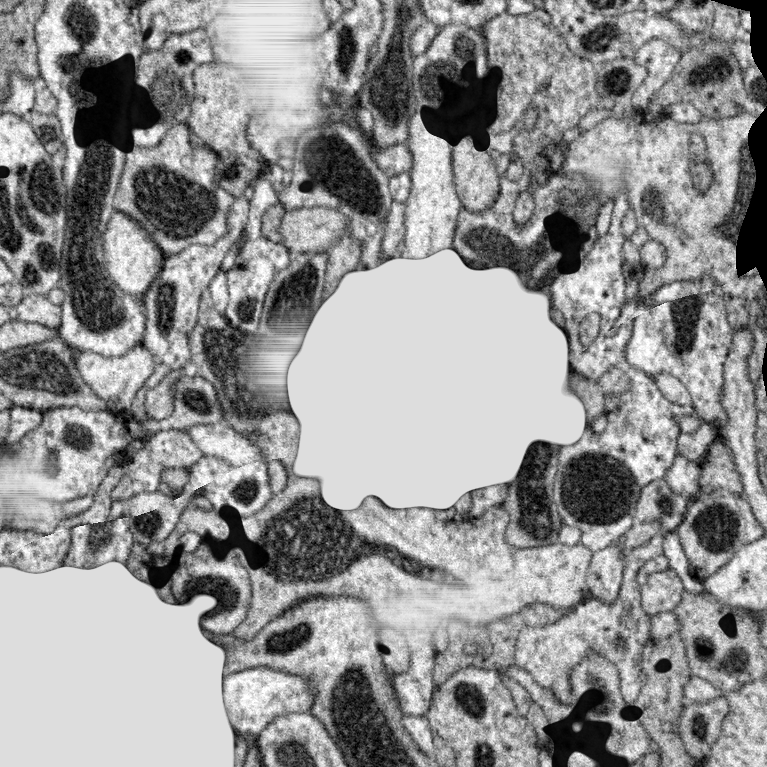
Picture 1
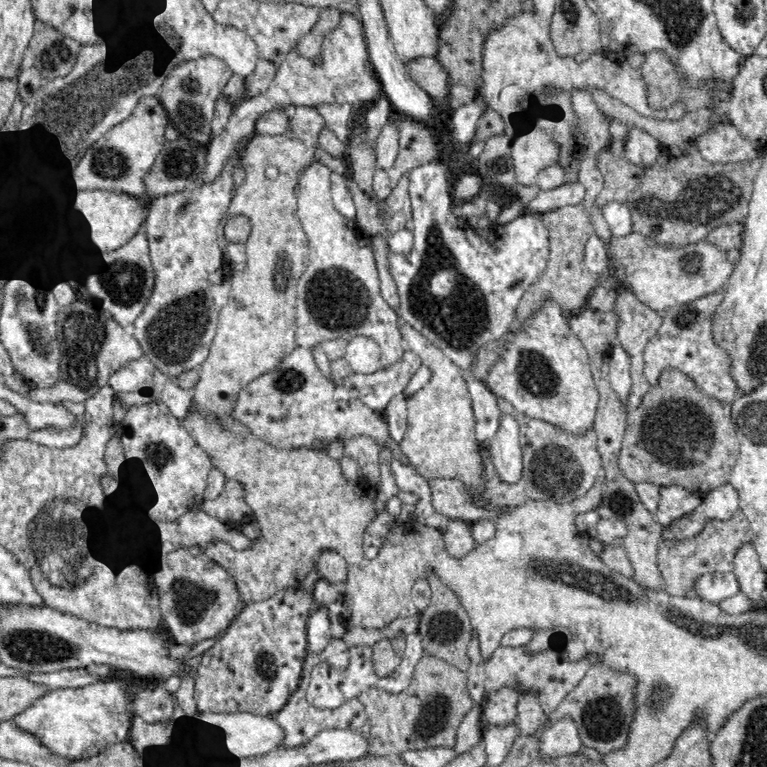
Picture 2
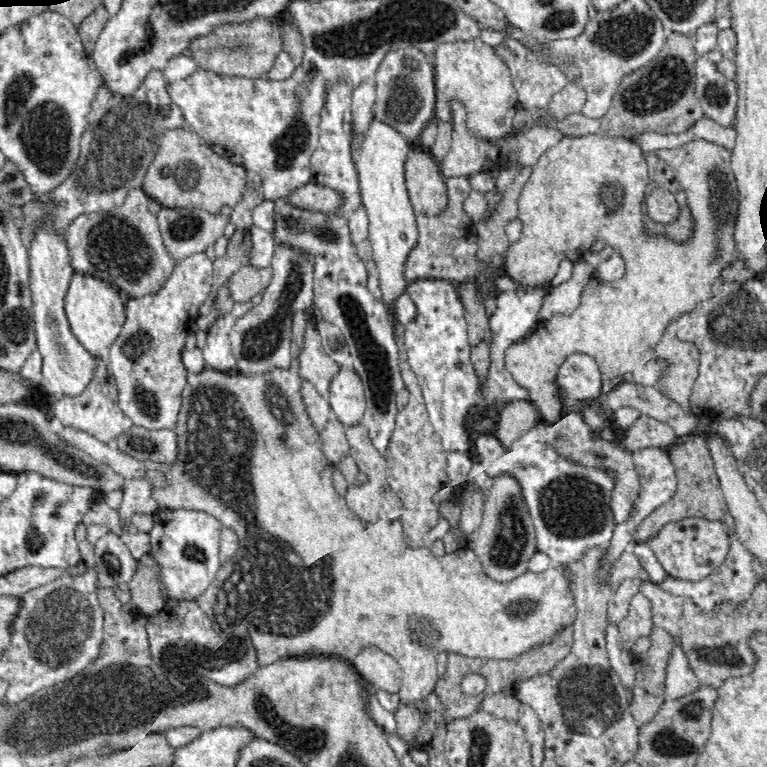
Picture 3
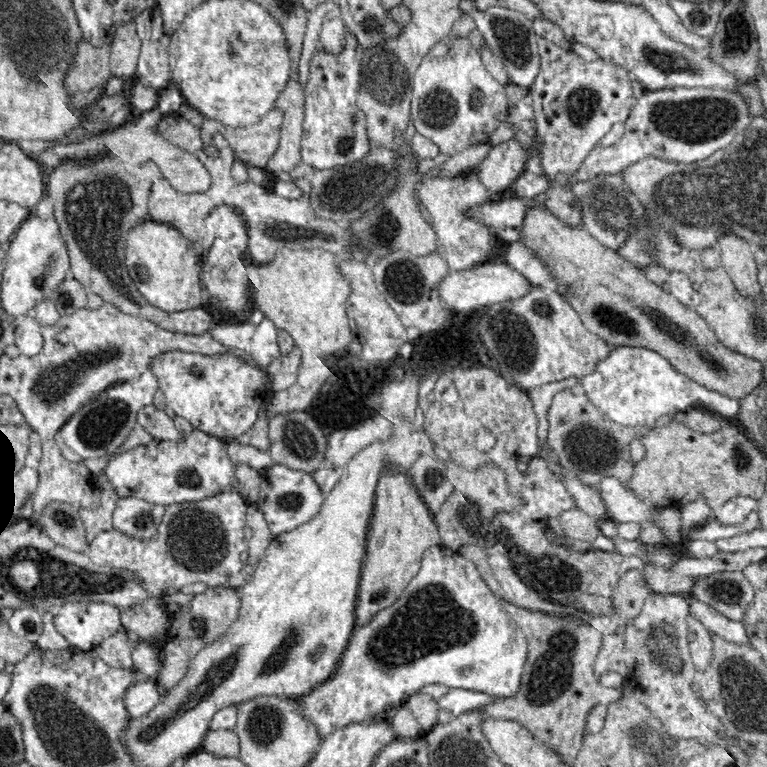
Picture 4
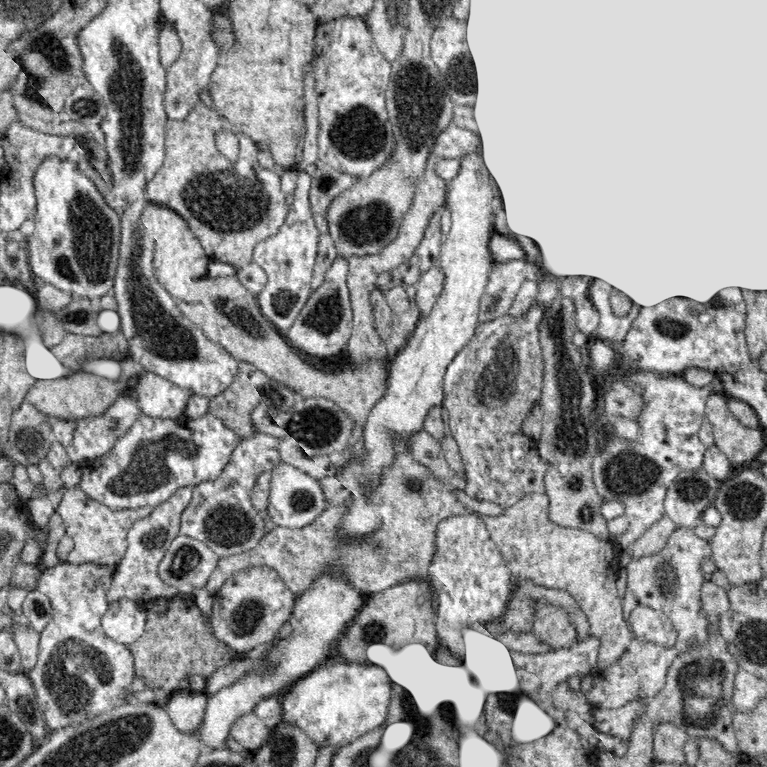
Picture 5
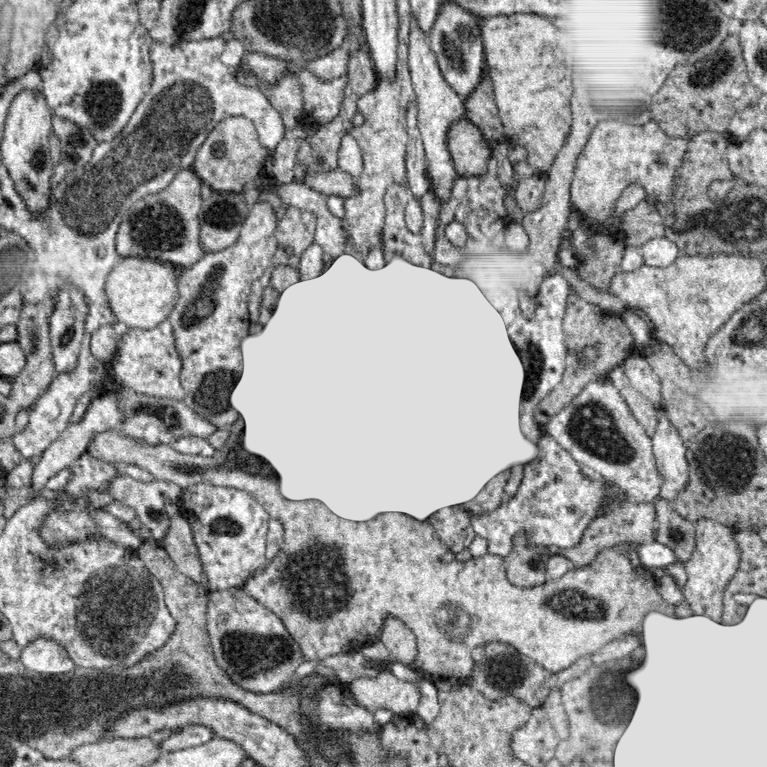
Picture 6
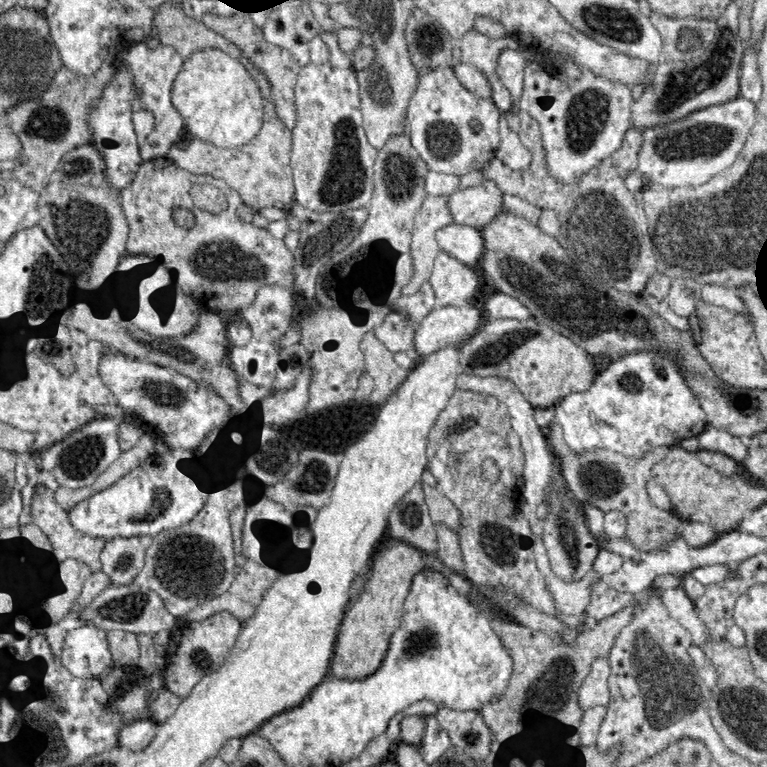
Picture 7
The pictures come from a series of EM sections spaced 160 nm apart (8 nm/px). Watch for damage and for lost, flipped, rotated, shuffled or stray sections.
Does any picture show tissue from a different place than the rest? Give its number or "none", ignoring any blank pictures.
none

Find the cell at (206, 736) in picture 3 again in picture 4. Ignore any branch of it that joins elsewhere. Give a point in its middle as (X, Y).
(447, 629)

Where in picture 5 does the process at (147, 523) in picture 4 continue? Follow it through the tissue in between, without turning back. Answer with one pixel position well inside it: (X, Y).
(135, 583)

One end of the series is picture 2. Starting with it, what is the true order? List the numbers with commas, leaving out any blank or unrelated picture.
2, 6, 3, 1, 5, 7, 4

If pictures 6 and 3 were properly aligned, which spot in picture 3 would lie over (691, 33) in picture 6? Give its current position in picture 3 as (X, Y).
(627, 45)

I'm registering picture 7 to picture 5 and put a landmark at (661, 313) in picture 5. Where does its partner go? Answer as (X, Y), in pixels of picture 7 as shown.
(636, 373)

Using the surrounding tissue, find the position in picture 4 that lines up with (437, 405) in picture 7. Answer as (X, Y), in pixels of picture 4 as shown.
(430, 364)

